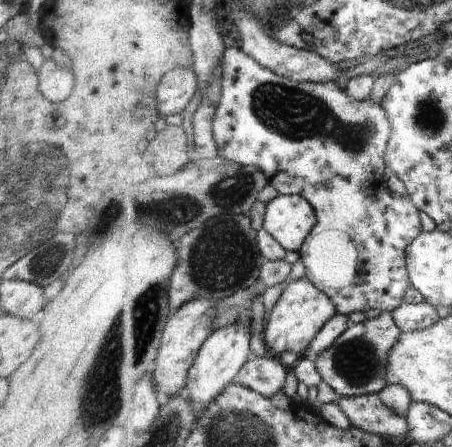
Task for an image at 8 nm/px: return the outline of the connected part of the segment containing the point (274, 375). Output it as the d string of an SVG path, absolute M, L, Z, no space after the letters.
M253 356L240 372L247 387L273 398L285 388L289 367L275 358Z

